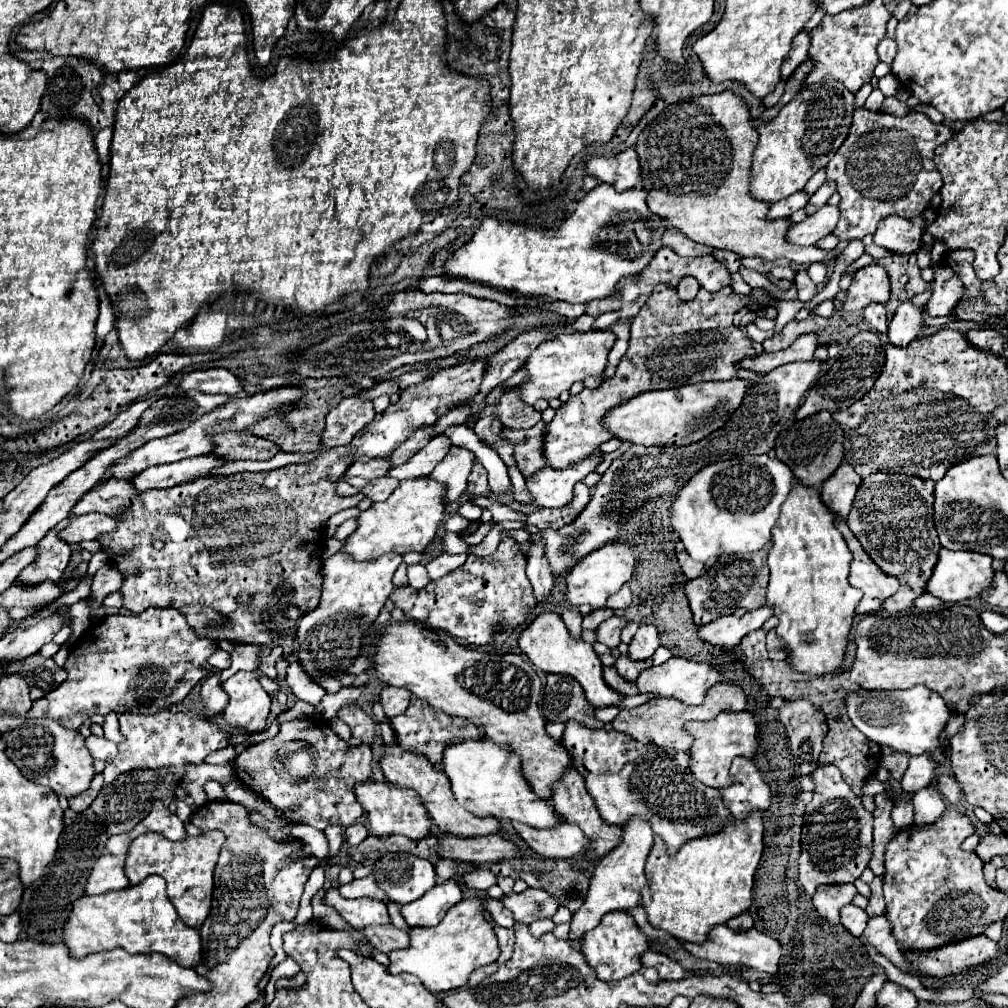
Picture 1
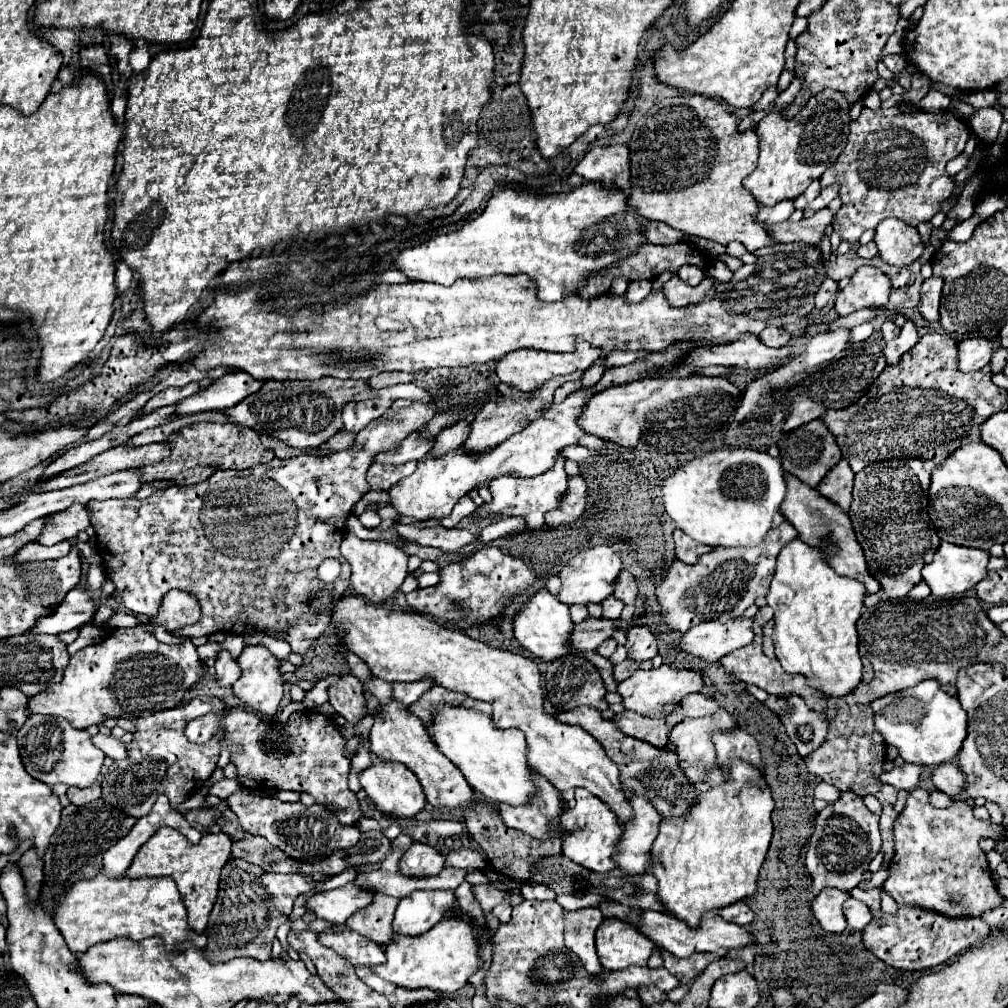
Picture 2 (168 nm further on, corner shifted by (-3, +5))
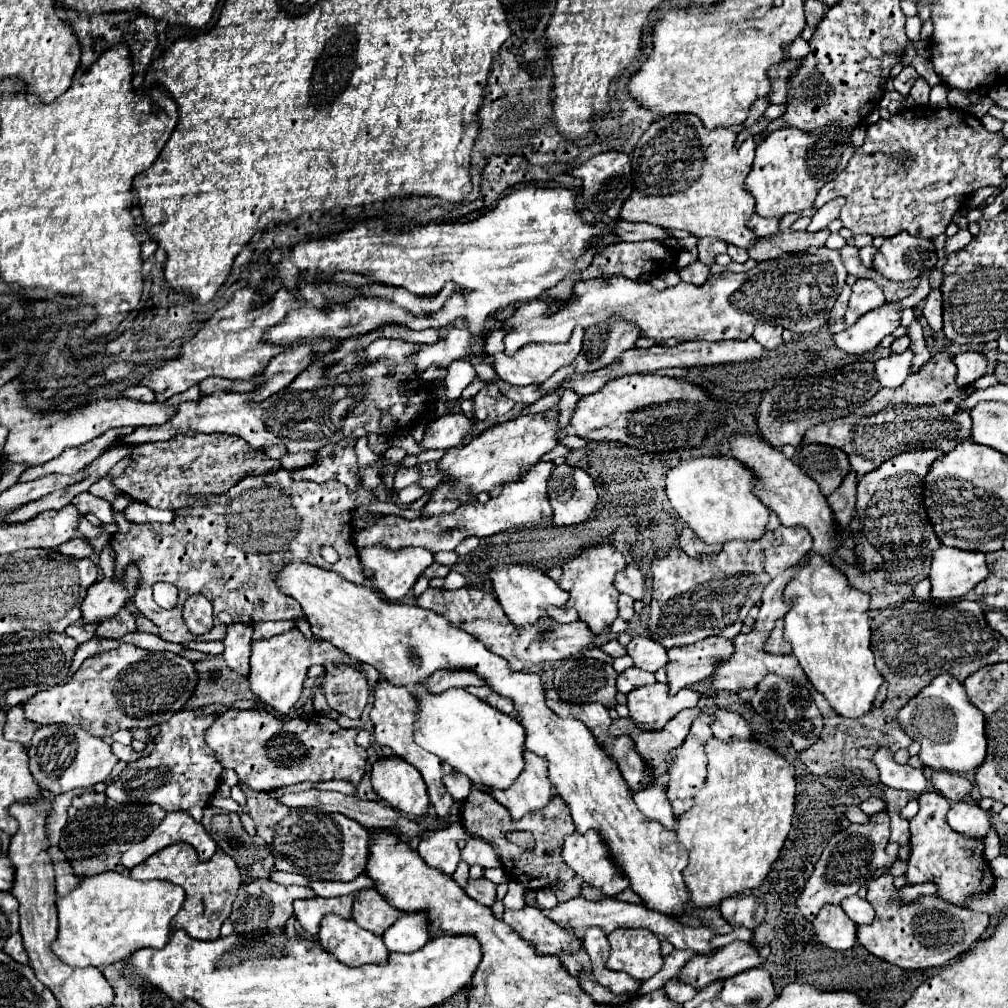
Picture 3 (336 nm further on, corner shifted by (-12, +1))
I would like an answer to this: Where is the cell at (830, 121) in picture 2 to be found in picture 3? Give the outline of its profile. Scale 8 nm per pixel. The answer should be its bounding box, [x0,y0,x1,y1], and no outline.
[746,126,856,218]

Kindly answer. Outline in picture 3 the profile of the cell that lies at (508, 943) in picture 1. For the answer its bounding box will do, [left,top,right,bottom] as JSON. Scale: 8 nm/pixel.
[504,880,526,910]

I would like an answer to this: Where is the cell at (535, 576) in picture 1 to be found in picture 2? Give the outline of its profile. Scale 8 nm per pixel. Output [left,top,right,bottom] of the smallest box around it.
[473,456,567,528]

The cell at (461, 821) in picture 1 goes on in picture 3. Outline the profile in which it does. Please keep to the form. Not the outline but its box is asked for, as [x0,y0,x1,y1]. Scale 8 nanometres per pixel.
[370,680,454,818]

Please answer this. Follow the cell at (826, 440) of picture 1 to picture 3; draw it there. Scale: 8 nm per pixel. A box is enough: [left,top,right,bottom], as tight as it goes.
[792,444,850,496]

